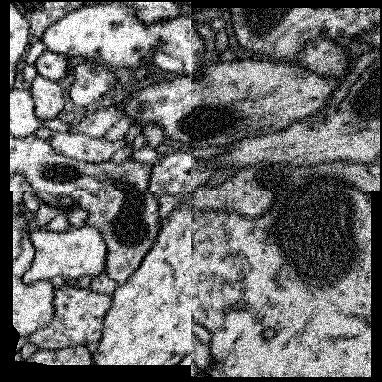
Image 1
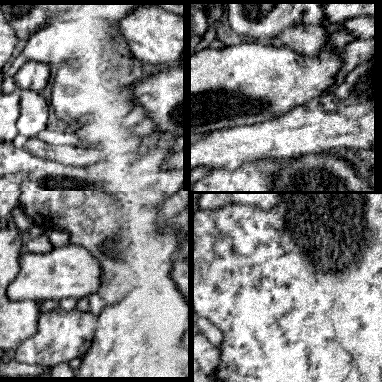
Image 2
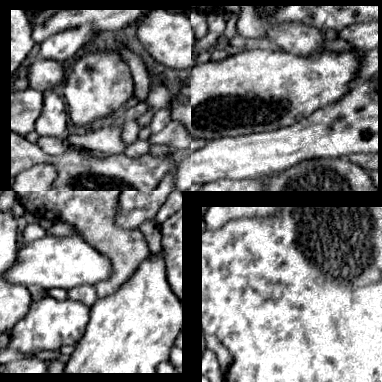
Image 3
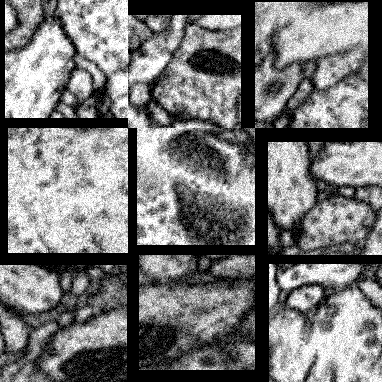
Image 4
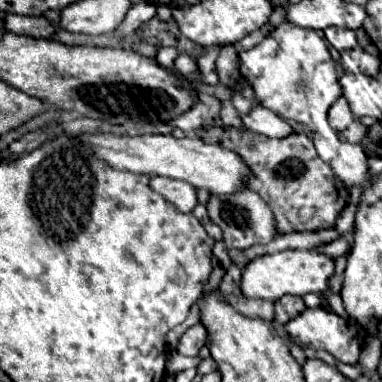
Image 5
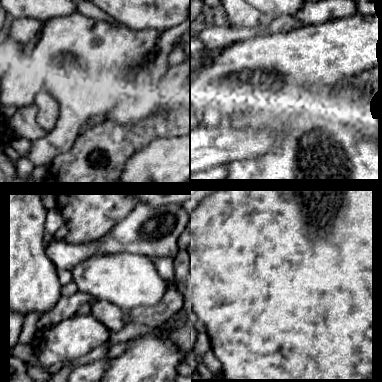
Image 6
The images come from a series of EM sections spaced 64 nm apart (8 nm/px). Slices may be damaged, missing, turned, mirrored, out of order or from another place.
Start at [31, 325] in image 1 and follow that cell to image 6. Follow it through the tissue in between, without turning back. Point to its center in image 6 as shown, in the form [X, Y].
[28, 282]

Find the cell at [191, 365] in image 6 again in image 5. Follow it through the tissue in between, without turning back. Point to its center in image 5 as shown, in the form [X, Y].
[193, 339]

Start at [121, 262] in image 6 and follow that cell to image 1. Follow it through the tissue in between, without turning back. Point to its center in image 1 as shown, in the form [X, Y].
[79, 252]

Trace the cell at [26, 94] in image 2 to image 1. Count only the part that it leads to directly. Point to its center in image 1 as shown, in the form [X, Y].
[48, 96]

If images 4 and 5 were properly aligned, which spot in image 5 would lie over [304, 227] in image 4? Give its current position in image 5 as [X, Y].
[354, 337]

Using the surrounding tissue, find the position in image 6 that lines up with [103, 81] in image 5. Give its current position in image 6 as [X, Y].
[264, 68]

